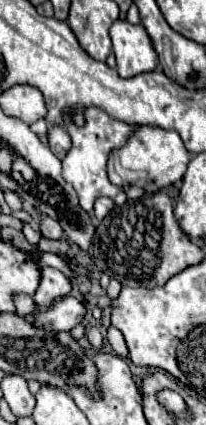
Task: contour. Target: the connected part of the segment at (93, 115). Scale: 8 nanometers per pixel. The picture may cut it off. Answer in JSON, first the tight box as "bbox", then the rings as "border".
{"bbox":[62,107,138,213],"border":[[[84,107],[82,113],[84,113],[84,125],[76,125],[74,119],[72,119],[72,113],[66,113],[64,123],[62,123],[64,129],[66,129],[66,133],[72,139],[72,147],[66,153],[66,157],[62,159],[62,177],[68,183],[74,185],[82,209],[86,209],[88,213],[92,213],[94,211],[94,201],[98,197],[106,195],[106,197],[114,199],[122,191],[122,187],[110,183],[108,173],[106,173],[106,161],[108,161],[108,153],[110,151],[120,149],[120,147],[124,147],[128,143],[130,135],[138,129],[138,125],[116,121],[116,119],[108,117],[98,107]]]}

